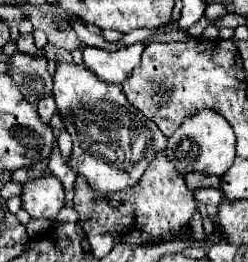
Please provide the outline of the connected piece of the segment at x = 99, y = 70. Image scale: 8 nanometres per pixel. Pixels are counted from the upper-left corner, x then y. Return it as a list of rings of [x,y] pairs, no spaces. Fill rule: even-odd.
[[[135,43],[135,45],[123,47],[119,51],[85,47],[83,61],[101,81],[121,85],[123,81],[127,81],[131,77],[137,63],[141,63],[143,47],[145,47],[143,43]]]

